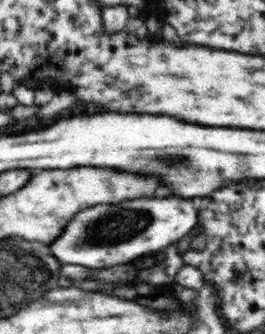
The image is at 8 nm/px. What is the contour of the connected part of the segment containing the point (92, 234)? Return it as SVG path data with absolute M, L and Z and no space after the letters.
M170 194L153 196L152 198L135 199L135 201L119 202L119 205L97 204L85 211L77 213L71 221L65 233L61 233L51 245L49 251L59 259L61 263L84 265L93 270L110 268L114 265L123 267L132 263L135 259L146 254L163 251L167 246L179 243L184 235L187 235L195 225L199 223L197 210L193 207L192 200L180 198Z

